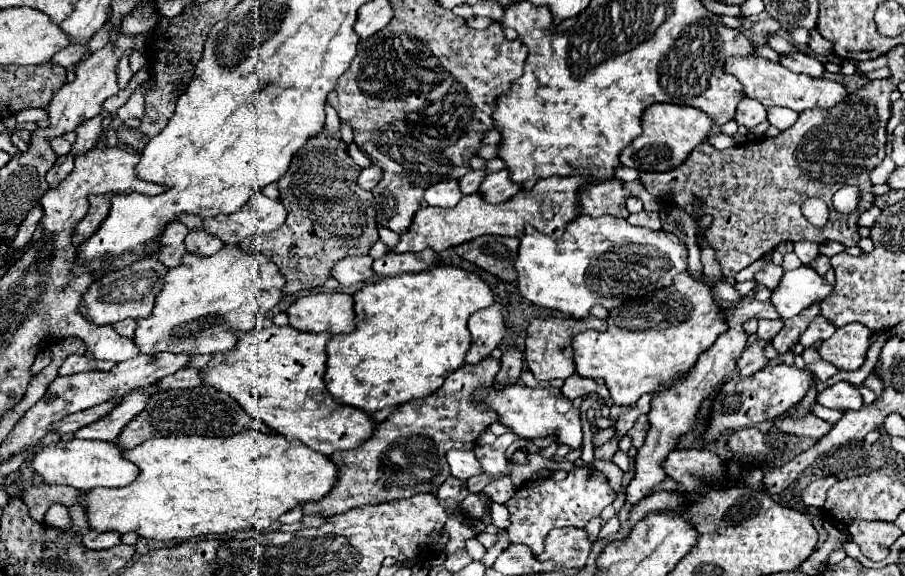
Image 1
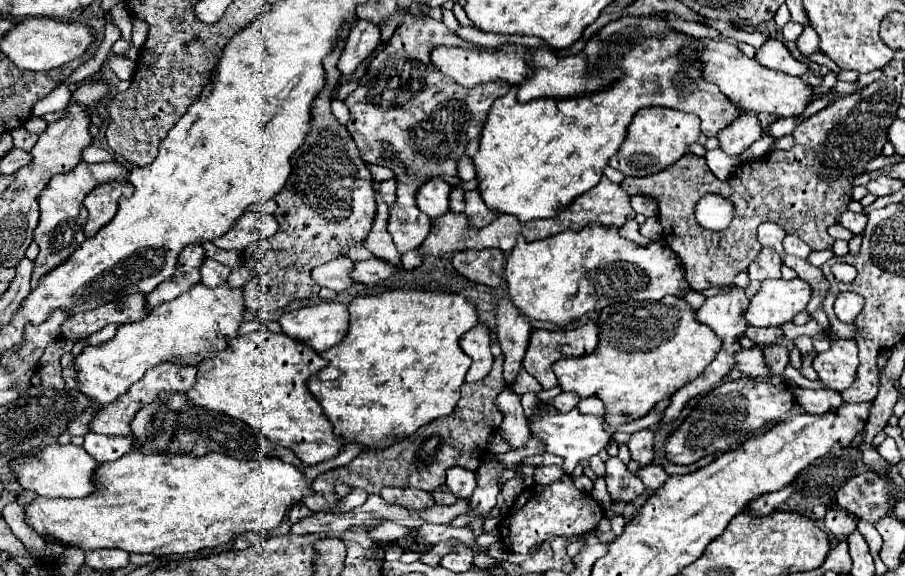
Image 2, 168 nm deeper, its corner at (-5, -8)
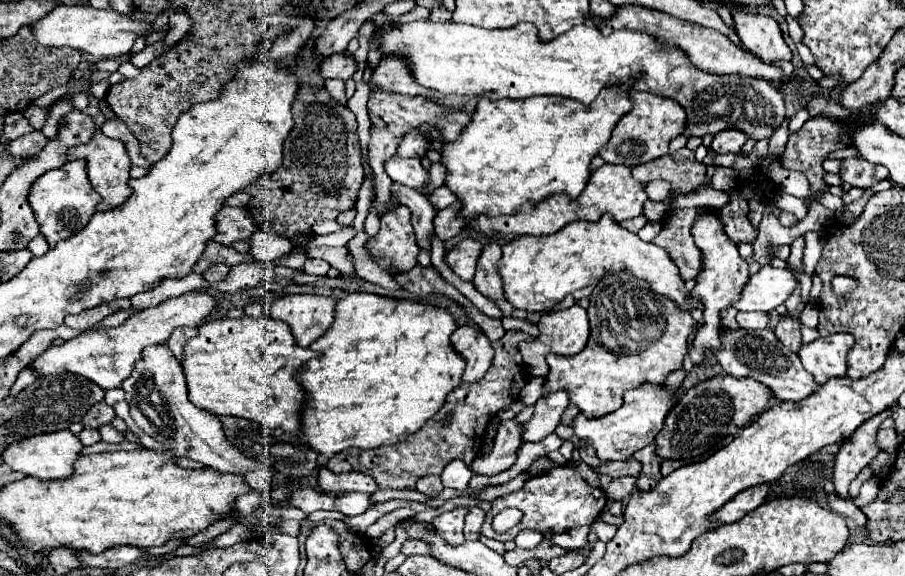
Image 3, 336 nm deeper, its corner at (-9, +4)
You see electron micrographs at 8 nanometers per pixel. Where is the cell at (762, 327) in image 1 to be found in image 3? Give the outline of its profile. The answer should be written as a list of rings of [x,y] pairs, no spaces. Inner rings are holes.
[[[737,312],[737,324],[739,328],[765,328],[769,324],[767,314],[757,314],[757,312]]]

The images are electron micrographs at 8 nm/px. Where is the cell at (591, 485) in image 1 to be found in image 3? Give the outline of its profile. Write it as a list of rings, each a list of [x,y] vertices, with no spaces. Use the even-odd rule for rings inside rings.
[[[557,466],[557,468],[549,470],[547,474],[529,478],[521,490],[511,492],[511,494],[507,494],[507,496],[501,496],[501,498],[493,500],[493,502],[491,502],[491,510],[489,510],[487,516],[485,516],[481,534],[487,536],[487,538],[501,540],[501,542],[513,540],[513,538],[515,538],[521,530],[525,530],[525,528],[537,530],[537,532],[561,534],[561,532],[565,532],[565,530],[571,530],[571,528],[585,526],[585,524],[595,522],[595,518],[601,514],[601,510],[605,508],[605,504],[607,504],[607,496],[605,496],[605,492],[603,492],[601,488],[589,486],[575,468]],[[503,508],[519,508],[519,510],[525,514],[525,518],[523,518],[515,528],[511,528],[509,532],[497,534],[497,532],[491,528],[491,520],[493,520],[493,516],[499,514]]]

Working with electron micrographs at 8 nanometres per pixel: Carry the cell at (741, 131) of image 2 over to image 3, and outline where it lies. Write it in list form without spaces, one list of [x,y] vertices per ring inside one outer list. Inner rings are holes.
[[[723,130],[721,134],[713,136],[711,142],[711,150],[717,154],[737,154],[741,150],[741,146],[747,142],[747,136],[739,130]]]

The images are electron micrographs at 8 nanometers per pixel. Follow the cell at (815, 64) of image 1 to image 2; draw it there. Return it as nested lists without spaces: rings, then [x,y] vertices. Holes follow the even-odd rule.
[[[769,38],[755,54],[757,62],[761,62],[763,66],[771,68],[771,70],[781,70],[789,76],[803,76],[809,72],[809,66],[805,62],[799,62],[791,56],[791,52],[787,50],[787,46],[777,40],[777,38]]]

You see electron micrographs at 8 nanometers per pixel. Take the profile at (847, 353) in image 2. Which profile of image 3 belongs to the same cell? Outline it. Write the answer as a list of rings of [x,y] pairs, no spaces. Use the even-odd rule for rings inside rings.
[[[833,334],[827,338],[817,338],[811,344],[803,344],[797,352],[803,368],[813,374],[817,384],[829,378],[841,378],[847,374],[847,352],[853,346],[851,334]]]

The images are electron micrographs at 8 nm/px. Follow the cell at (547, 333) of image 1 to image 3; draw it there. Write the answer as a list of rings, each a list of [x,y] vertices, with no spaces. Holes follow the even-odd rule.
[[[571,306],[567,310],[551,310],[551,312],[545,312],[539,320],[539,336],[531,342],[521,342],[519,344],[519,352],[523,356],[523,362],[529,370],[529,374],[533,376],[547,376],[549,372],[549,366],[545,362],[545,356],[547,354],[563,354],[563,356],[571,356],[571,354],[577,354],[585,348],[587,344],[587,338],[589,338],[589,318],[587,318],[587,312],[581,308],[581,306]]]

